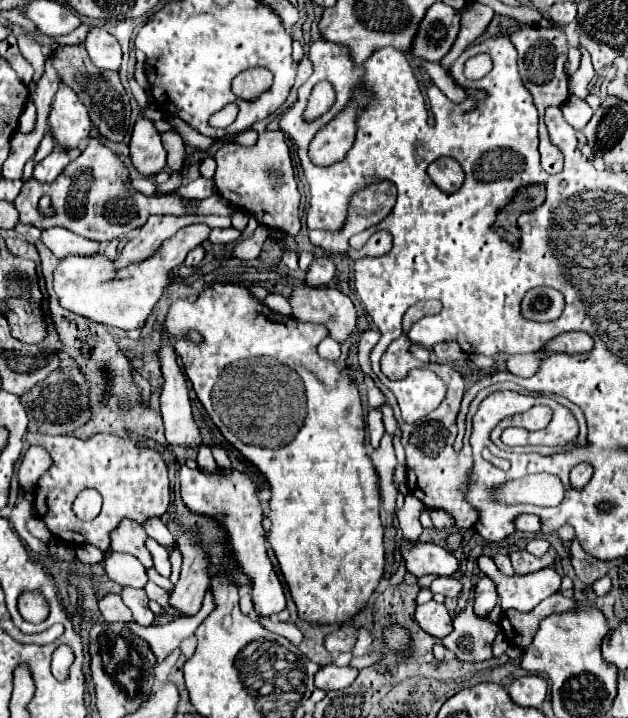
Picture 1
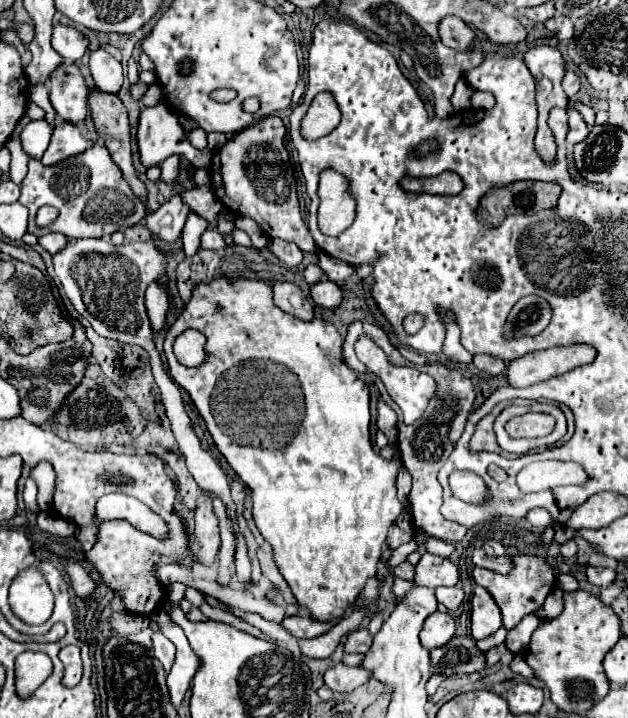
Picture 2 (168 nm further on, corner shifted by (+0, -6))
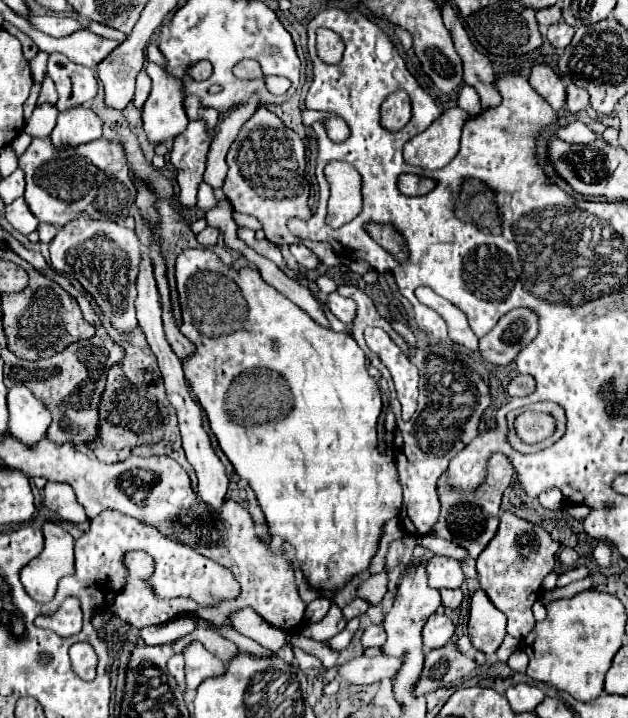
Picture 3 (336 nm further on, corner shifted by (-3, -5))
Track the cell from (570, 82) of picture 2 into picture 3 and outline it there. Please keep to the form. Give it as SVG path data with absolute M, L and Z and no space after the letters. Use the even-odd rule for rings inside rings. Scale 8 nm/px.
M574 83L568 85L566 89L566 109L570 113L580 113L588 107L588 91L584 91L582 87L576 87Z

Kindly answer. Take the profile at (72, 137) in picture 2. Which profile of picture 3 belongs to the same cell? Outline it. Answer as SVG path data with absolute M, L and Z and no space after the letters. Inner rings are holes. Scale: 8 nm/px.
M72 107L58 115L58 123L52 131L52 143L56 147L74 147L102 137L102 119L92 113L90 107Z

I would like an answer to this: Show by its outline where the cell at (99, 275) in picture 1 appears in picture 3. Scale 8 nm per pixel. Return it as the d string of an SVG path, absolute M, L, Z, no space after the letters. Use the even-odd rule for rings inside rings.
M78 215L72 223L58 229L52 239L50 261L52 269L70 275L82 283L82 287L94 297L104 317L122 331L132 331L138 325L134 299L136 299L136 269L140 261L140 243L134 231L120 223L92 219L90 215Z

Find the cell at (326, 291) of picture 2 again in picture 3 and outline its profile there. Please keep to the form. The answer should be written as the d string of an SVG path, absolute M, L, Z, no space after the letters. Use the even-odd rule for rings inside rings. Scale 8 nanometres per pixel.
M332 293L332 295L328 295L326 299L328 299L330 311L332 311L342 323L346 323L346 325L350 327L350 325L354 323L354 315L356 315L356 303L354 303L352 299L346 299L346 297L338 295L338 293Z

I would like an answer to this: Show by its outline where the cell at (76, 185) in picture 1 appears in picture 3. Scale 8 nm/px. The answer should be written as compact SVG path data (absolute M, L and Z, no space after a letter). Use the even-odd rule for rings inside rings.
M34 137L28 151L20 155L20 169L26 173L26 181L40 181L30 187L26 185L24 199L30 211L38 221L58 227L76 219L82 211L96 219L126 219L136 199L136 187L124 147L104 137L80 147L54 147L50 137Z

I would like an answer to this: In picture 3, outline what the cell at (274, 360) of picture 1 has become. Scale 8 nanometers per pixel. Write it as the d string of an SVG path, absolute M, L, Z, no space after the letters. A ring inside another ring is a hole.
M184 249L176 257L176 289L184 291L196 271L220 271L220 275L228 275L228 279L236 279L236 287L240 287L240 295L244 295L244 303L248 303L248 319L244 319L244 327L232 331L232 335L208 337L196 331L192 311L182 311L184 323L180 331L196 345L194 357L184 361L186 379L208 415L210 429L220 449L226 453L236 473L254 489L272 537L278 535L294 545L296 559L302 561L306 579L310 585L320 587L320 595L331 601L328 615L322 621L305 624L300 631L308 639L326 641L346 627L342 610L334 603L336 589L370 565L378 549L384 521L396 517L402 507L396 463L380 455L376 447L376 421L382 409L378 385L366 371L364 351L350 335L336 333L312 321L298 305L268 285L258 269L244 267L236 271L224 265L210 249ZM244 375L252 377L252 385L236 387L236 401L226 401L232 383Z

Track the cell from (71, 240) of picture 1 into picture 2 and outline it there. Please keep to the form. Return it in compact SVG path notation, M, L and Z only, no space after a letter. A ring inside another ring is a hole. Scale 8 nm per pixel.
M45 234L45 236L39 238L39 244L41 244L49 254L57 254L61 248L65 248L67 236L63 236L63 234Z

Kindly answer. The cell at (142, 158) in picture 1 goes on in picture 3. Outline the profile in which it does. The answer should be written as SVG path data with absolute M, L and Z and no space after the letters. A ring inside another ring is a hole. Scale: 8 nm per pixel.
M148 63L146 71L152 79L152 91L142 107L144 131L148 133L150 143L164 143L180 135L188 125L182 105L184 89L174 75L156 63Z

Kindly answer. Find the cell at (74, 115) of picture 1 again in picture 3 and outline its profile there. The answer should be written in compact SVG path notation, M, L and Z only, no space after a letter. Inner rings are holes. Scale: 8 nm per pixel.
M52 53L48 57L48 75L54 79L58 89L58 111L86 105L96 97L98 81L94 71L72 63L68 57Z

